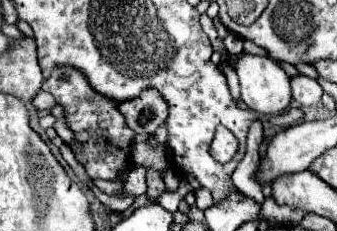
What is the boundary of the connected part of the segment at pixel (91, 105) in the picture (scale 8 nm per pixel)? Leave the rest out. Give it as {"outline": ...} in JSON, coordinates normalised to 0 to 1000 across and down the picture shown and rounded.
{"outline":[[[166,286],[154,329],[131,346],[125,390],[154,407],[166,450],[190,468],[196,537],[220,571],[220,675],[231,701],[249,701],[261,762],[309,771],[309,779],[350,779],[356,753],[386,710],[386,641],[398,606],[398,563],[380,554],[374,511],[350,485],[350,442],[291,407],[267,364],[261,338],[214,294],[214,286]]]}

